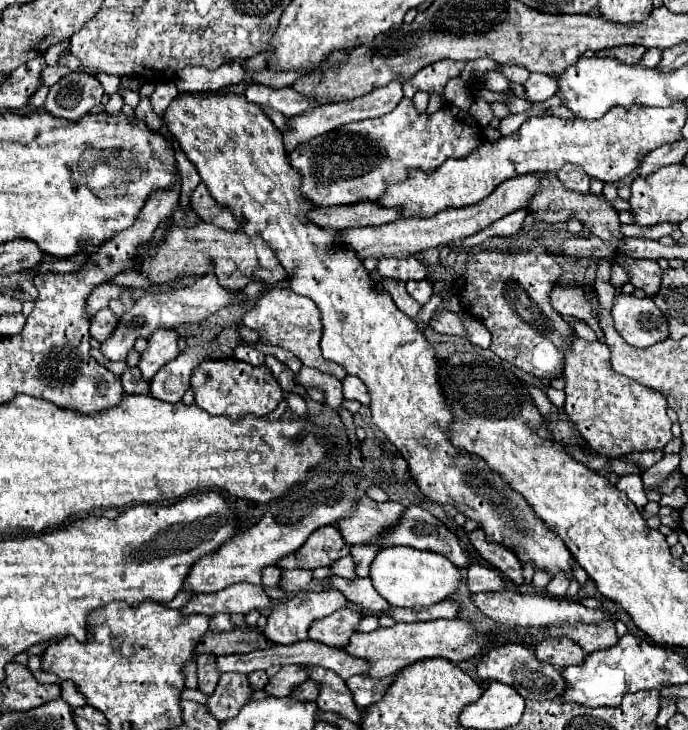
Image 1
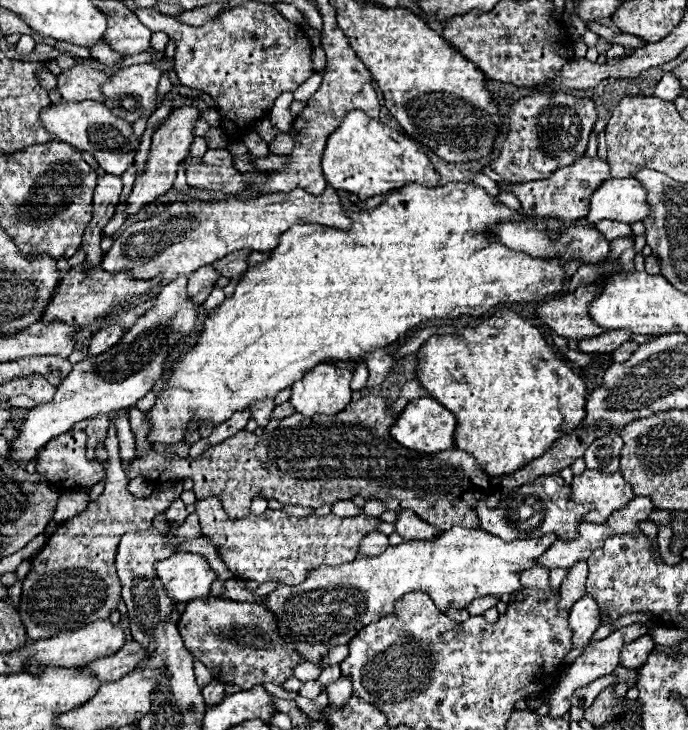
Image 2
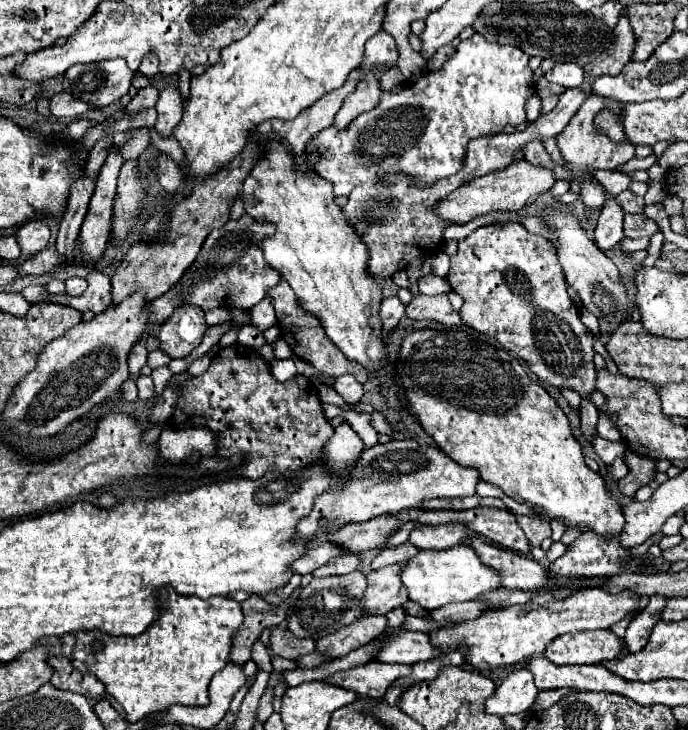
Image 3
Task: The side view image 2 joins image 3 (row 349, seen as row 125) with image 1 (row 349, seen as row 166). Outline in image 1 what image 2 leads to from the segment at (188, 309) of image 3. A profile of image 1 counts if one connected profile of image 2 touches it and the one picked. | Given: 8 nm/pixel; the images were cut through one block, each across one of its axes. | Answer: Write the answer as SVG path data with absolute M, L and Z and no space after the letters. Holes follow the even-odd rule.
M156 330L150 340L148 340L148 348L142 352L138 368L142 372L142 378L146 382L152 380L152 376L170 360L174 360L180 352L178 352L178 334L174 330Z

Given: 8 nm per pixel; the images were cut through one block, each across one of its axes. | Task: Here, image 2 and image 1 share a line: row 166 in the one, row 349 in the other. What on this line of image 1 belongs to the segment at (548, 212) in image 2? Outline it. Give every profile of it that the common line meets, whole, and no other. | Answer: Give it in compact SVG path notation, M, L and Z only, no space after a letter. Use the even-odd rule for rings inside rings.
M572 338L564 354L564 410L592 450L610 458L622 458L632 452L662 450L672 440L672 422L666 416L664 394L614 372L606 344Z

